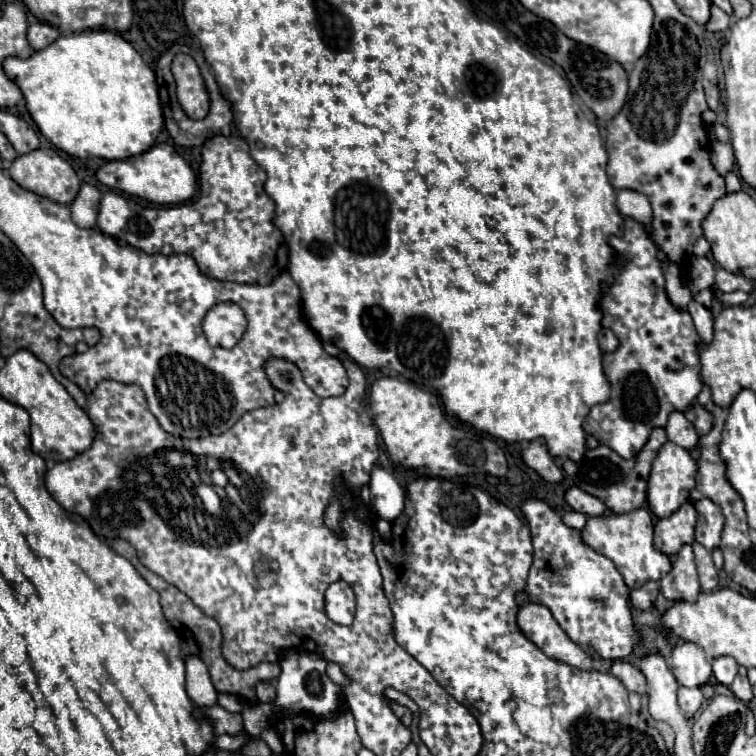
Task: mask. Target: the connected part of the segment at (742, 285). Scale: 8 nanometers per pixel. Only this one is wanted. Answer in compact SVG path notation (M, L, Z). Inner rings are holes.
M716 271L716 289L720 289L722 293L732 293L732 291L750 291L752 281L748 281L742 275L734 275L730 271Z

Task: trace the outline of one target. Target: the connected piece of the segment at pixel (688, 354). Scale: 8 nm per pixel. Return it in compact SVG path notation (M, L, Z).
M624 219L624 235L610 237L610 247L618 257L626 257L626 263L612 279L612 283L602 283L602 297L598 299L598 307L602 311L602 325L612 329L620 341L620 347L614 353L604 353L602 365L604 373L612 385L610 399L606 403L594 405L584 421L584 431L596 437L602 445L612 447L622 459L632 459L648 441L650 431L654 427L666 427L668 415L672 411L684 413L702 389L700 379L700 335L694 327L694 321L686 309L678 309L670 303L664 291L664 271L660 261L656 259L656 247L652 239L644 233L642 225L634 219Z

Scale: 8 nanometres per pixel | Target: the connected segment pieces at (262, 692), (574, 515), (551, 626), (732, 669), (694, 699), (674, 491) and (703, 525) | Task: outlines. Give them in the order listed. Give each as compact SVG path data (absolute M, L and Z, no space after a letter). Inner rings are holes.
M258 683L256 693L258 693L258 699L260 699L262 703L270 703L270 701L274 701L274 695L276 695L272 683Z
M568 511L568 513L564 513L564 515L562 515L562 521L564 521L568 527L572 527L572 529L582 529L582 527L586 525L586 517L584 517L582 513L578 513L578 511Z
M526 603L520 607L516 623L520 631L550 659L584 671L592 669L590 655L586 655L586 651L564 633L548 607L538 603Z
M718 657L712 661L712 671L714 671L714 677L718 679L718 683L730 687L738 673L738 663L732 657Z
M680 687L678 689L678 705L684 713L694 715L704 703L704 695L700 689L688 689L688 687Z
M664 443L652 463L652 471L650 471L650 477L648 477L648 489L646 489L646 497L648 497L648 505L650 505L650 511L656 515L656 517L668 517L672 515L682 503L688 501L688 495L690 495L690 489L694 489L694 477L696 477L696 471L698 471L698 465L696 461L690 457L690 453L674 443Z
M702 499L694 503L698 511L698 523L696 523L696 541L702 543L708 551L720 545L720 533L724 525L722 511L718 505L714 505L710 499Z

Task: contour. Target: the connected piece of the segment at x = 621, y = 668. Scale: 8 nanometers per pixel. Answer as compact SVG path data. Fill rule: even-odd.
M614 661L612 663L612 675L616 675L630 693L646 695L646 677L640 669L630 665L628 661Z

